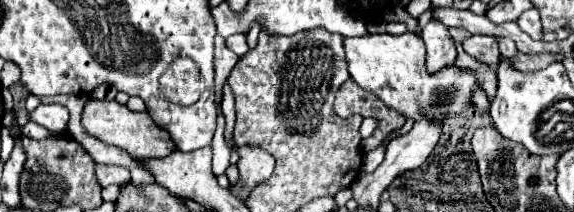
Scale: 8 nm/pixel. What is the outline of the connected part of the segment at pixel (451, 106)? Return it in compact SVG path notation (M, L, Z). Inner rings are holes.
M405 32L401 36L393 34L365 34L365 36L345 36L345 58L349 64L349 76L365 90L377 94L389 108L395 108L403 116L411 116L413 120L421 120L427 116L431 120L443 120L451 114L459 114L463 108L471 104L471 90L477 86L475 76L467 70L459 70L457 66L447 66L437 74L425 72L425 44L417 34Z

